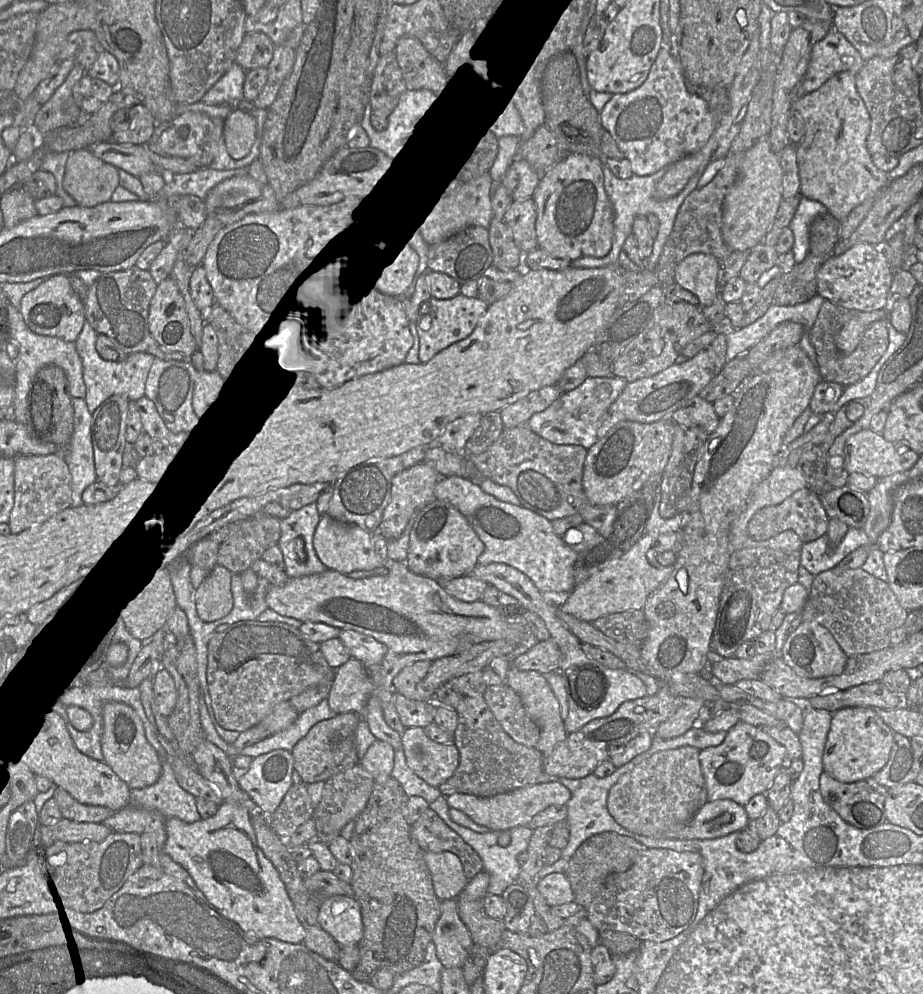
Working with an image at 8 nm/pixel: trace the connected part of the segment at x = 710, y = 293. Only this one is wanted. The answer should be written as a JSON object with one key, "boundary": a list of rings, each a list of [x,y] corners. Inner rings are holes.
{"boundary":[[[694,253],[677,266],[674,282],[699,299],[700,307],[712,305],[719,293],[719,260],[710,254]]]}

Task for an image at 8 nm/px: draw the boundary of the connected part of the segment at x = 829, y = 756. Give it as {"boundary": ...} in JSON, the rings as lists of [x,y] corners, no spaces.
{"boundary":[[[847,707],[833,713],[823,754],[824,771],[834,779],[852,783],[873,777],[888,762],[894,732],[871,707]]]}

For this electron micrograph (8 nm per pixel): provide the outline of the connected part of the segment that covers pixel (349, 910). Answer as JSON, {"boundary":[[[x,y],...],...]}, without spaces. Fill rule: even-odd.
{"boundary":[[[354,896],[326,899],[319,906],[318,922],[341,947],[358,945],[363,937],[361,908]]]}

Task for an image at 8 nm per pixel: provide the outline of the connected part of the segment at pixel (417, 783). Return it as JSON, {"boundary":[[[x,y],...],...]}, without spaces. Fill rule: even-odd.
{"boundary":[[[403,749],[394,750],[391,776],[399,782],[408,797],[422,797],[431,804],[443,796],[439,788],[426,783],[408,767]]]}

